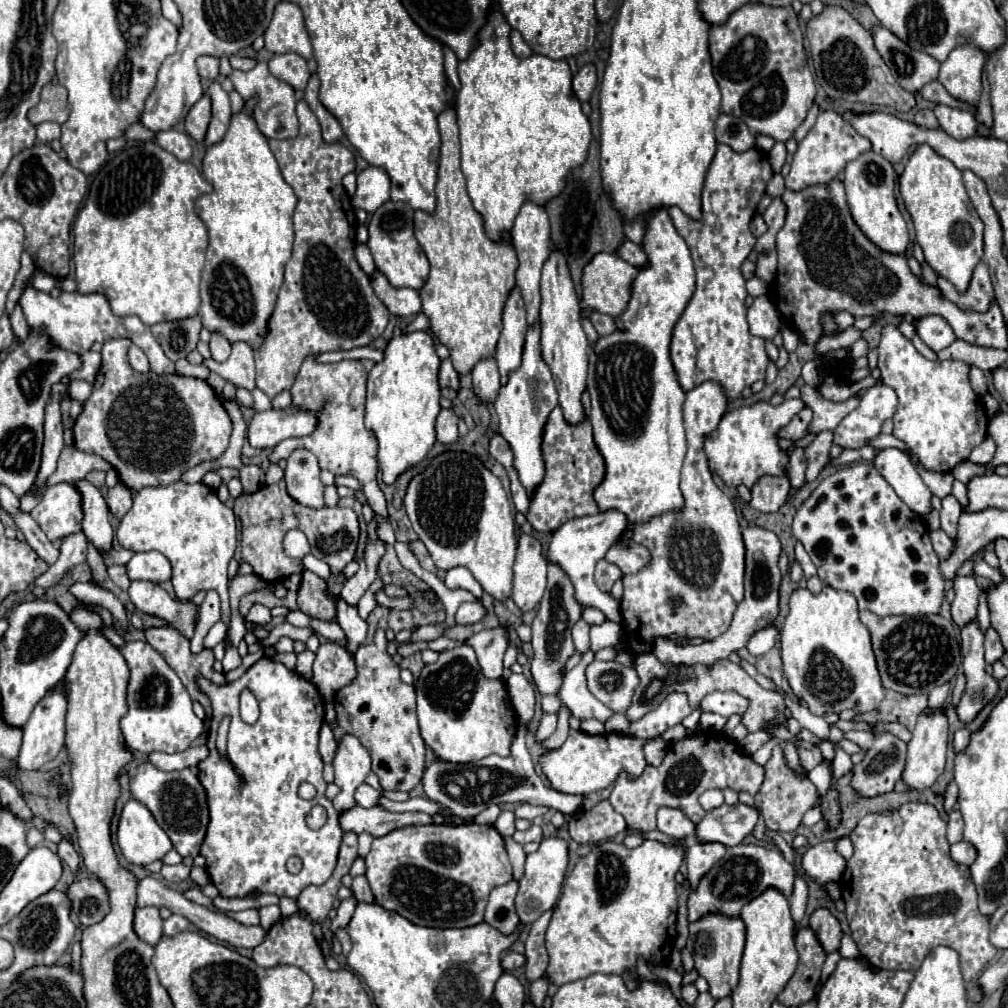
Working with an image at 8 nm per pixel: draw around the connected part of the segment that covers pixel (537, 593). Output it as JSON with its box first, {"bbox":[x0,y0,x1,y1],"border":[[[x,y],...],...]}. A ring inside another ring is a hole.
{"bbox":[512,532,546,610],"border":[[[522,532],[514,562],[512,598],[520,610],[532,610],[546,590],[546,556],[540,540]]]}

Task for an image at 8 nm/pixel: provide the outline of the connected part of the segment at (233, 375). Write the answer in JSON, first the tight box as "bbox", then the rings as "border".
{"bbox":[214,342,254,390],"border":[[[234,342],[232,354],[226,362],[216,364],[214,372],[220,374],[224,380],[230,380],[234,386],[242,386],[246,390],[254,390],[254,348],[246,342]]]}

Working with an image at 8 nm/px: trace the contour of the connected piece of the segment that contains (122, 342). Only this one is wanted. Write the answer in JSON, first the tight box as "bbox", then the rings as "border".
{"bbox":[74,338,232,490],"border":[[[127,338],[104,342],[102,366],[94,380],[92,396],[84,402],[84,410],[74,422],[74,446],[80,452],[102,456],[118,470],[122,484],[132,490],[140,490],[146,486],[172,484],[180,480],[186,470],[220,458],[230,442],[232,420],[206,380],[180,374],[140,374],[132,370],[126,360],[131,344]]]}

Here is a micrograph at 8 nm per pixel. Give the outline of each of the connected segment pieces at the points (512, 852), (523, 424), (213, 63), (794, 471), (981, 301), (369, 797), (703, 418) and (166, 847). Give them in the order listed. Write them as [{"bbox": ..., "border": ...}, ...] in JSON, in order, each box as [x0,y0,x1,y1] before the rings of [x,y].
[{"bbox":[504,836,526,880],"border":[[[512,836],[504,838],[506,842],[506,850],[508,850],[508,856],[510,856],[510,862],[512,862],[512,868],[514,868],[514,878],[518,880],[524,872],[524,860],[526,860],[526,854],[522,850],[522,844],[518,844]]]},{"bbox":[494,322,558,496],"border":[[[534,322],[528,326],[526,342],[524,342],[524,354],[522,364],[512,374],[508,374],[508,382],[500,388],[496,400],[494,400],[498,418],[500,418],[500,434],[510,442],[510,448],[514,452],[514,466],[518,470],[518,478],[528,490],[528,496],[534,492],[534,488],[544,478],[544,460],[542,460],[542,428],[546,424],[546,418],[554,406],[558,406],[558,394],[552,380],[552,374],[542,360],[542,348],[540,348],[540,322]]]},{"bbox":[196,56,218,80],"border":[[[200,56],[196,60],[196,66],[198,66],[198,72],[202,78],[214,80],[218,76],[218,58],[214,58],[214,56]]]},{"bbox":[788,448,806,488],"border":[[[794,448],[792,454],[790,454],[790,470],[788,470],[788,476],[790,476],[790,484],[794,488],[800,488],[804,484],[804,472],[806,472],[806,454],[804,454],[804,448]]]},{"bbox":[936,262,994,312],"border":[[[980,262],[976,268],[974,268],[974,274],[972,274],[972,280],[970,280],[970,286],[964,294],[960,294],[952,282],[948,282],[946,278],[942,276],[936,276],[938,278],[938,288],[942,290],[942,294],[952,300],[954,304],[958,304],[962,310],[974,310],[974,312],[984,312],[988,310],[988,304],[992,302],[994,298],[994,292],[992,292],[992,282],[990,282],[990,274],[988,274],[988,266],[984,266],[984,262]]]},{"bbox":[356,784,380,808],"border":[[[360,784],[358,790],[356,790],[356,804],[360,804],[362,808],[372,808],[372,806],[376,804],[378,796],[380,796],[380,794],[378,794],[372,786]]]},{"bbox":[620,380,744,662],"border":[[[706,380],[700,386],[686,392],[684,402],[684,430],[688,438],[688,452],[682,466],[682,480],[680,490],[684,496],[684,510],[672,510],[672,514],[662,514],[652,518],[652,522],[644,522],[644,526],[636,526],[636,534],[632,540],[642,544],[650,550],[652,558],[648,566],[644,566],[636,574],[626,574],[624,582],[624,596],[620,602],[622,614],[622,634],[626,638],[628,654],[636,662],[640,654],[652,652],[656,638],[668,638],[674,644],[684,644],[692,638],[712,640],[724,634],[732,622],[736,606],[744,600],[744,540],[742,528],[738,524],[738,516],[730,498],[714,484],[712,472],[708,468],[708,460],[704,454],[704,436],[710,434],[724,412],[728,410],[730,398],[726,396],[724,388],[716,380]]]},{"bbox":[116,800,172,866],"border":[[[138,800],[126,802],[116,838],[124,858],[140,866],[162,860],[164,854],[172,850],[168,834],[156,824],[150,810]]]}]

